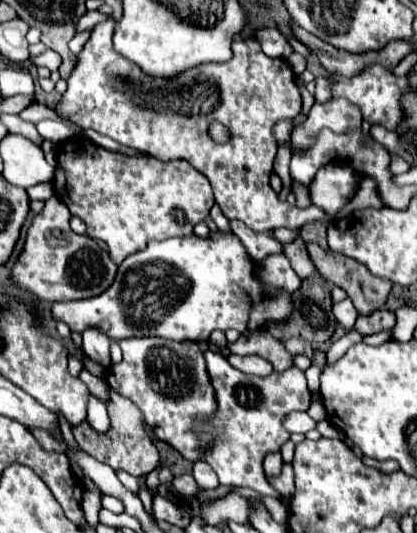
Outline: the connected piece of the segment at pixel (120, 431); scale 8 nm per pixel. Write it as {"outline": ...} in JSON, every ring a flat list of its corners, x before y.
{"outline":[[110,391,110,399,108,399,108,415,112,421,112,427,106,435,98,435,94,433,88,423,80,423,72,433,76,443,92,457,96,457,98,461,112,461,112,469,124,469,130,475,138,477,138,475,146,475,150,471,154,471,158,467,158,451,154,447,154,443,150,441,150,437,144,431,144,419,138,411,138,407,126,399,120,397,116,391]]}

